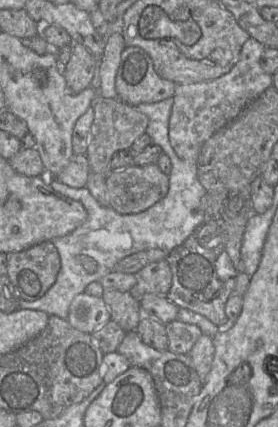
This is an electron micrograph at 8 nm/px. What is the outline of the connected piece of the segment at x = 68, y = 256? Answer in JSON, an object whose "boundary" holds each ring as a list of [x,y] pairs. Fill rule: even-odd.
{"boundary":[[[167,98],[156,103],[142,103],[133,106],[148,117],[145,133],[150,136],[153,144],[161,147],[171,161],[168,192],[165,197],[146,211],[138,214],[119,214],[112,207],[101,205],[86,186],[73,188],[48,176],[49,183],[54,190],[83,204],[87,211],[87,219],[71,233],[51,241],[61,259],[57,279],[40,299],[36,301],[20,300],[19,309],[40,310],[48,315],[67,319],[74,297],[84,292],[90,283],[100,281],[102,277],[113,271],[120,260],[133,253],[153,248],[159,248],[169,253],[180,246],[203,221],[206,191],[198,179],[197,164],[179,158],[169,141],[168,126],[173,102],[173,98]]]}

